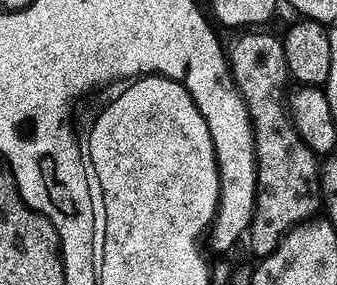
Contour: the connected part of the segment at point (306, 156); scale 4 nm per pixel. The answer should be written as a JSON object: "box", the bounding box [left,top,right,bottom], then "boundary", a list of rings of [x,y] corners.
{"box":[229,30,321,258],"boundary":[[[247,30],[229,44],[229,63],[231,76],[235,79],[237,90],[247,104],[251,128],[255,132],[255,161],[257,162],[257,194],[253,197],[253,218],[249,229],[251,248],[256,257],[262,258],[273,254],[277,246],[299,224],[306,224],[321,208],[321,193],[319,191],[320,157],[304,142],[291,121],[289,107],[289,77],[285,66],[285,50],[283,41],[278,35],[270,36],[267,30]]]}

